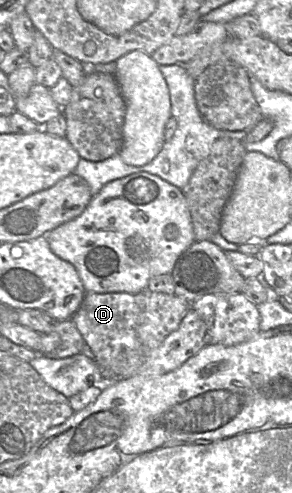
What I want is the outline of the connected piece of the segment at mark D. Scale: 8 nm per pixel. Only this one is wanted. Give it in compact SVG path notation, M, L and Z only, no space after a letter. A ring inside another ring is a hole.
M87 292L78 311L72 316L87 344L85 355L91 355L105 382L115 382L135 375L158 376L180 367L189 358L210 344L204 320L192 308L179 327L155 349L147 349L137 336L139 316L144 308L144 293Z

